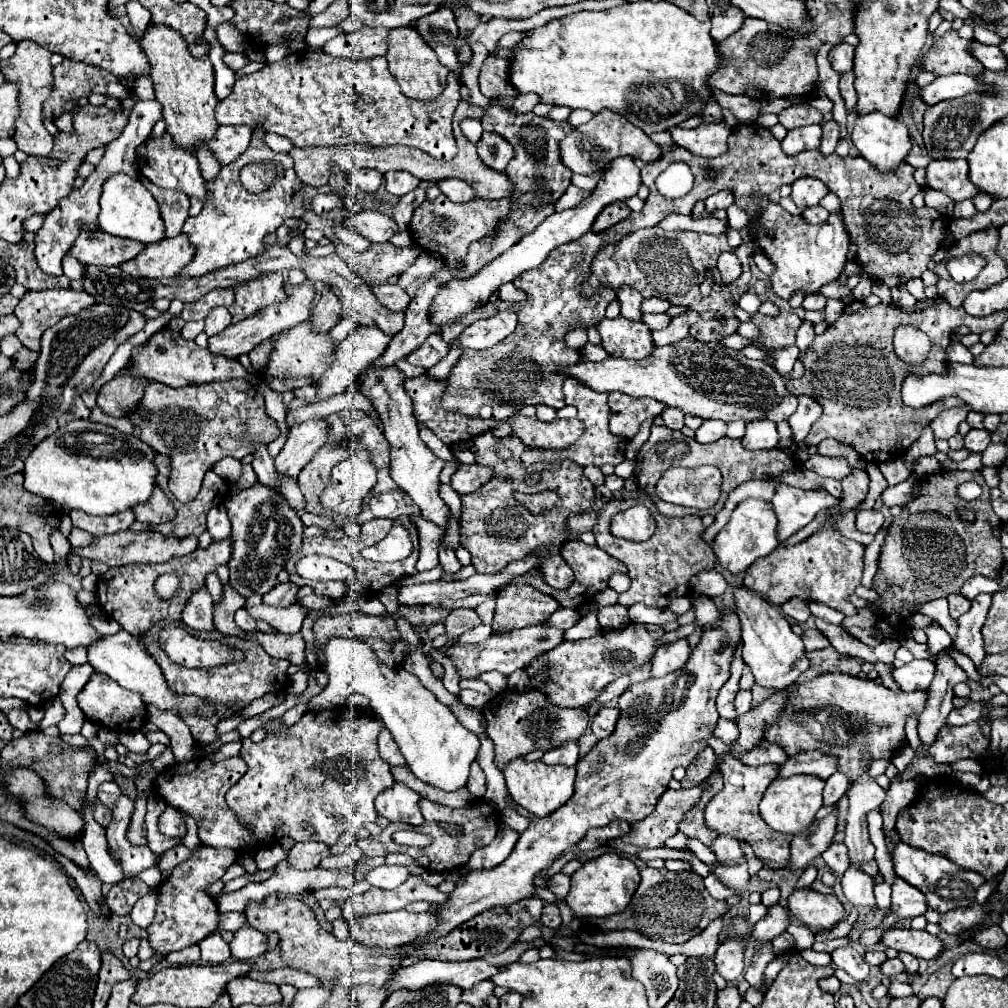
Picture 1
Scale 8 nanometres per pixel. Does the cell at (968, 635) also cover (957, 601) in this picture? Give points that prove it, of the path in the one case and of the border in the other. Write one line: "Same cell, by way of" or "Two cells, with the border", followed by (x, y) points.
Two cells, with the border (957, 621), (960, 619), (960, 616), (963, 616), (964, 614), (966, 614), (966, 612), (968, 612), (971, 606), (971, 601)

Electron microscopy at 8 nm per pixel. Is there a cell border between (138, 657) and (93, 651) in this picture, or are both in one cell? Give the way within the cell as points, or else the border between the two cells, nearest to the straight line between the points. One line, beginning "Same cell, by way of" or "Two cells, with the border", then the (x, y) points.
Same cell, by way of (115, 655)

